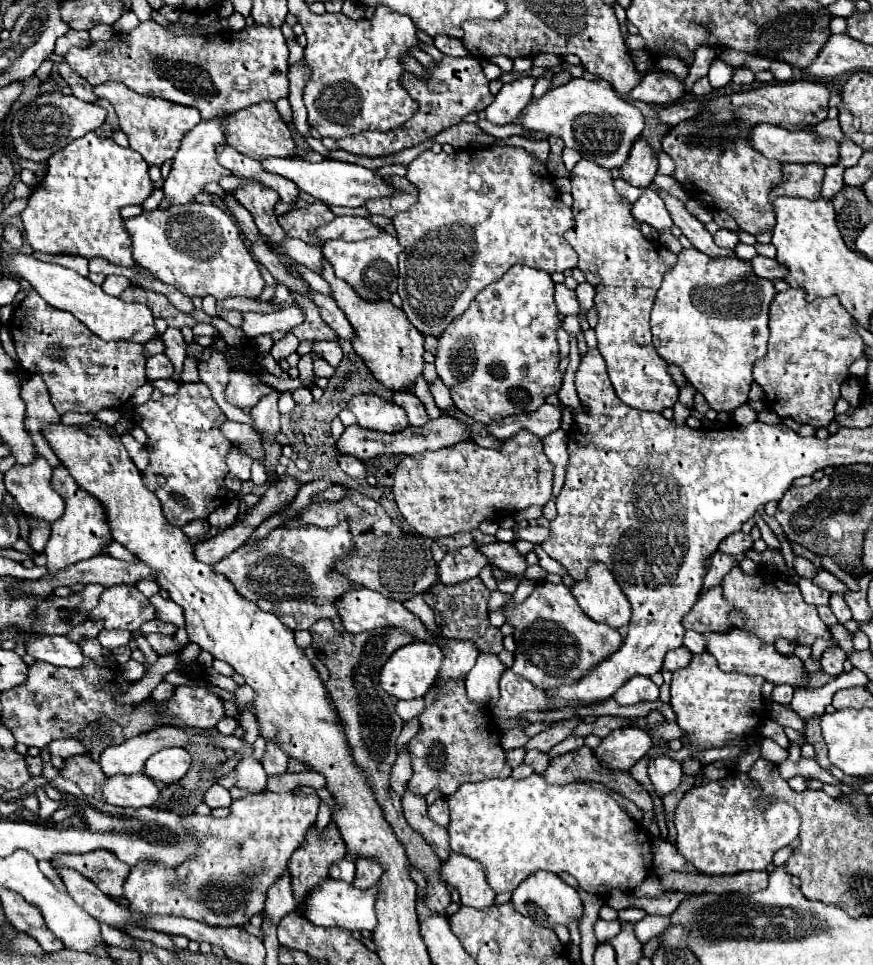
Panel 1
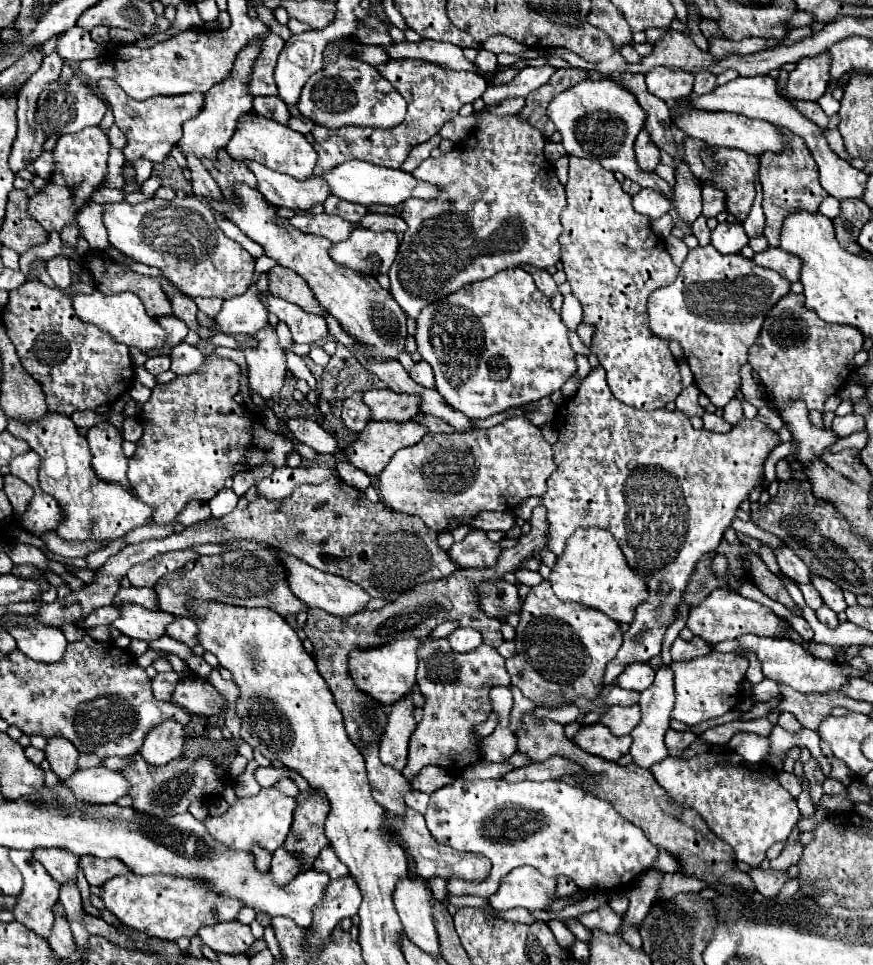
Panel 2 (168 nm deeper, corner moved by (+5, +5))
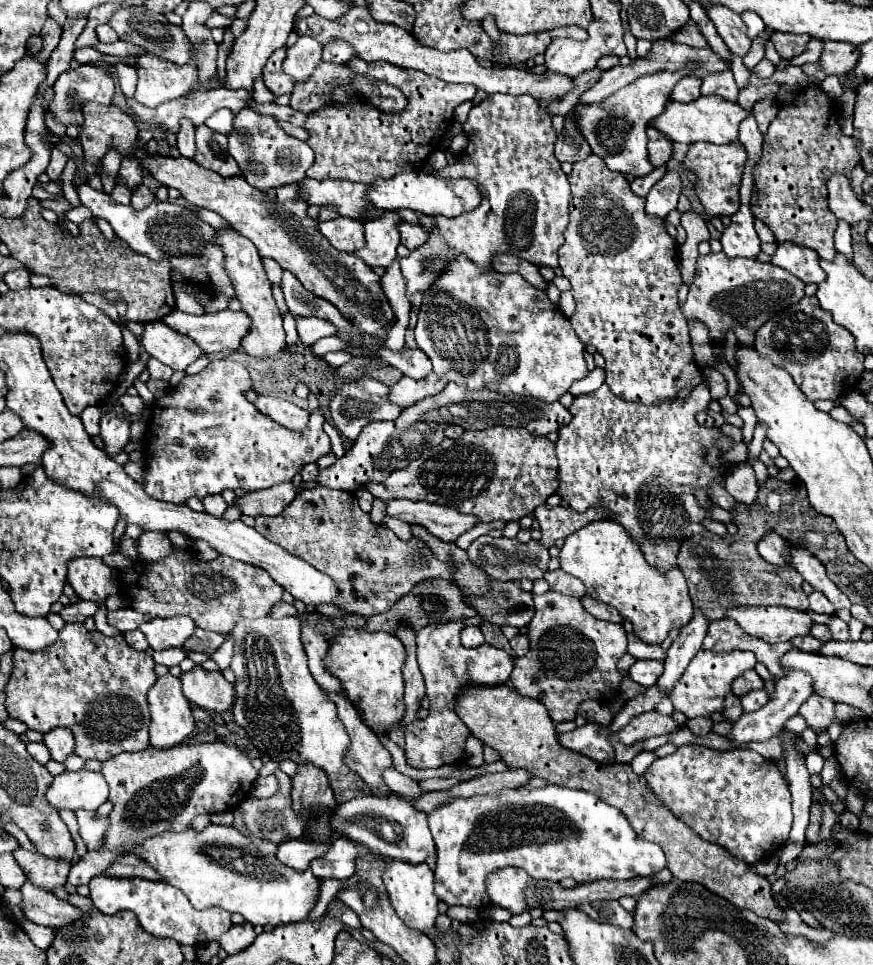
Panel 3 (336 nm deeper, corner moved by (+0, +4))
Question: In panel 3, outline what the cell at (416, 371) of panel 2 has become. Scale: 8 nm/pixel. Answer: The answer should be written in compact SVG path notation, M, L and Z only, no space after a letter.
M379 345L371 355L377 355L381 361L393 365L395 369L399 369L403 375L413 377L413 379L423 379L429 371L431 371L431 361L427 359L427 355L417 349L417 347L403 347L401 351L391 351L385 345Z

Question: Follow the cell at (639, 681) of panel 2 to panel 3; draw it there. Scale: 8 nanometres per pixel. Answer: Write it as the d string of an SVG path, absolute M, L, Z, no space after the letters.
M635 661L635 665L629 669L629 677L643 687L653 687L661 673L663 661Z

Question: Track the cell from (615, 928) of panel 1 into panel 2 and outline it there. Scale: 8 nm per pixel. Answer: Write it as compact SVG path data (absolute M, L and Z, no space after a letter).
M602 906L600 910L582 914L582 916L580 916L580 922L582 922L586 928L590 928L590 930L602 930L602 932L614 934L614 932L620 928L622 918L620 918L618 914L614 914L610 906Z

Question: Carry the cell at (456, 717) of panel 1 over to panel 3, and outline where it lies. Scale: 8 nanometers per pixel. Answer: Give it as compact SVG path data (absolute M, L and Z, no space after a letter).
M449 621L449 623L435 623L431 627L423 627L417 633L417 661L421 673L425 677L427 697L431 701L429 715L423 721L413 721L405 727L405 755L407 763L415 769L427 767L441 767L441 765L455 765L463 761L465 753L465 739L471 735L465 723L455 715L455 697L457 693L469 685L499 685L505 683L513 669L513 659L503 651L495 649L487 643L475 649L465 649L461 643L461 629L463 621Z

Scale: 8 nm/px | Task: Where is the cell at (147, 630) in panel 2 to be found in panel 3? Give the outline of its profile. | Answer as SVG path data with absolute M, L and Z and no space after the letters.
M171 617L171 619L151 619L141 623L139 629L145 633L153 651L165 651L171 647L183 647L183 643L193 635L195 623L191 617Z

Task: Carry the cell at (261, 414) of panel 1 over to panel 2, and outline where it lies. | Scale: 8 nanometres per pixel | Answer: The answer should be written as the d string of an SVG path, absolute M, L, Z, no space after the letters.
M272 328L260 330L260 334L254 338L258 340L256 348L240 344L248 362L248 380L256 394L260 394L264 400L270 400L280 392L284 384L284 350L278 346L278 338Z

